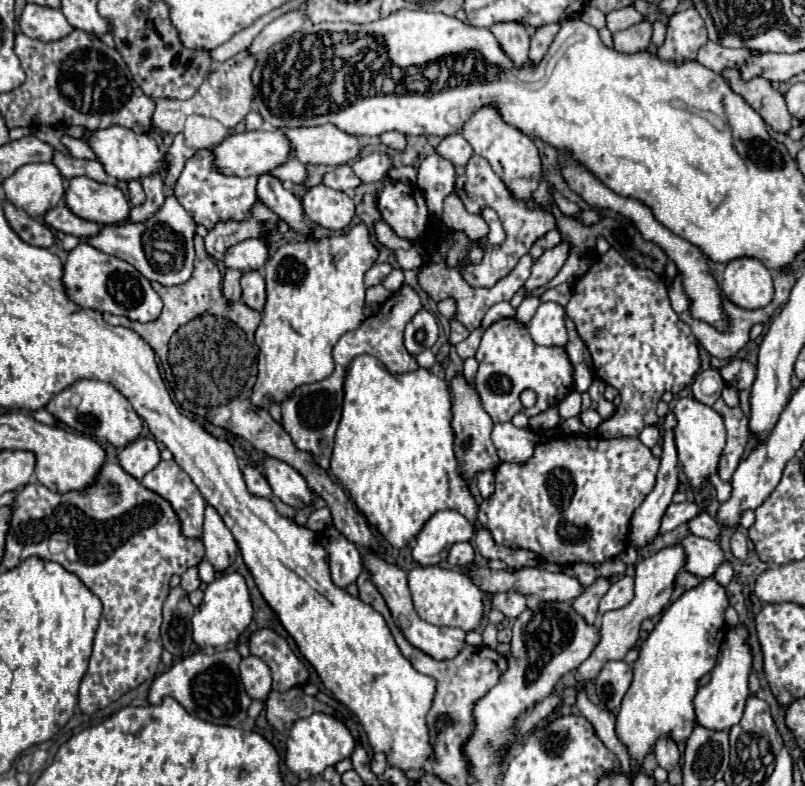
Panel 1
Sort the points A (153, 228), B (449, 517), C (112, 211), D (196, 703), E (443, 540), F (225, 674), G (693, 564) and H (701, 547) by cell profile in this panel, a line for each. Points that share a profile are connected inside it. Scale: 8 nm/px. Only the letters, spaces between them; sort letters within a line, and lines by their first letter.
A
B E
C
D F
G H

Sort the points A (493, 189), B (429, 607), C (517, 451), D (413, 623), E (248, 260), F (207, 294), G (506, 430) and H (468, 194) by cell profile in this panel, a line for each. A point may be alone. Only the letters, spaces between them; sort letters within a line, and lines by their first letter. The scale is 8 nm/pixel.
A H
B
C G
D
E
F

